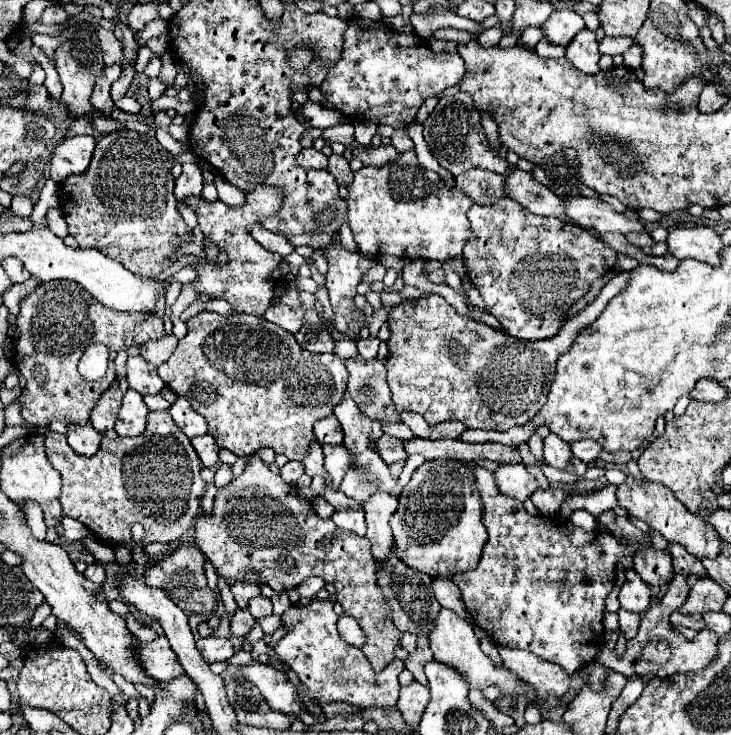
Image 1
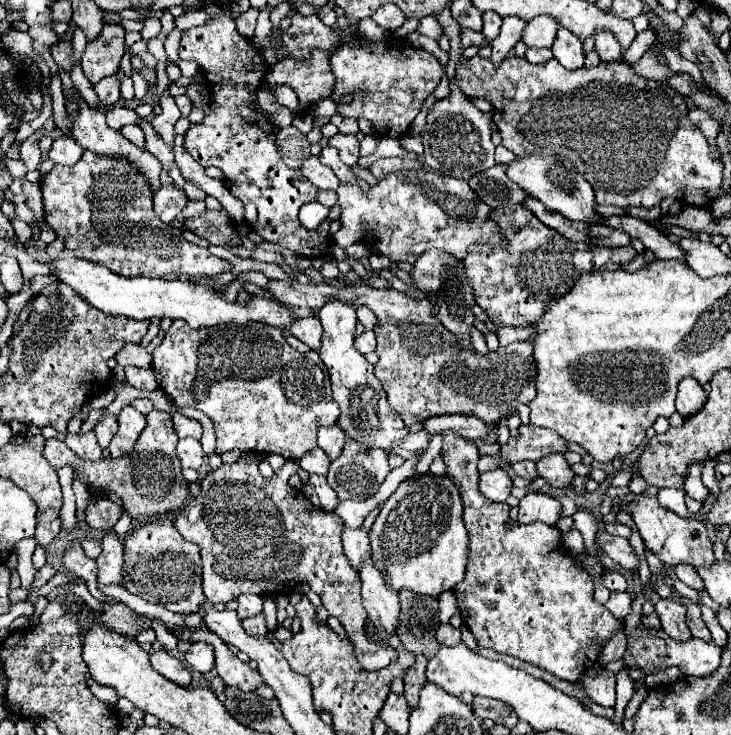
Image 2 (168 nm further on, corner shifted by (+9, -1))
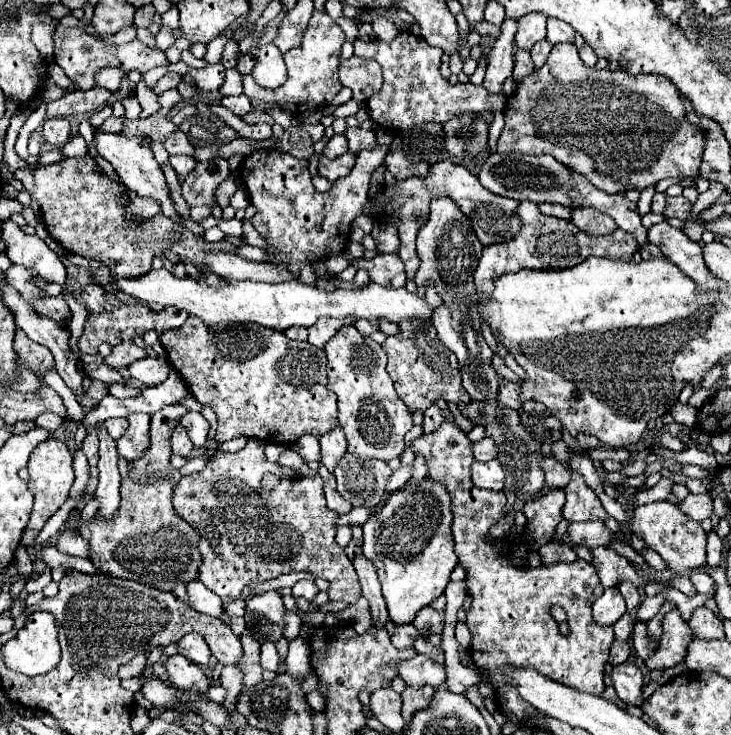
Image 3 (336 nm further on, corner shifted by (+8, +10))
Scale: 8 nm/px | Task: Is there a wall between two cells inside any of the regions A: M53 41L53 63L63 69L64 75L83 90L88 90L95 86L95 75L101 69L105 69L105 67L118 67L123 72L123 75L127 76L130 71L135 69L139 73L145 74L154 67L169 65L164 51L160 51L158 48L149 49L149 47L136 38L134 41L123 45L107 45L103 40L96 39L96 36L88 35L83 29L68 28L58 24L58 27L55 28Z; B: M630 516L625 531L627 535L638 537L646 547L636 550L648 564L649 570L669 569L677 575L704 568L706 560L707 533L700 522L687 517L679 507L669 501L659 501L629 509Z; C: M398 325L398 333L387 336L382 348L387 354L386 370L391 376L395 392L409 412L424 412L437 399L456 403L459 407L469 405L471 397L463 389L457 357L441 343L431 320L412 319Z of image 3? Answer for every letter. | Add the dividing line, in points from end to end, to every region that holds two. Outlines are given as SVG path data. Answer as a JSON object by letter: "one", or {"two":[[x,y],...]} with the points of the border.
{"A":"one","B":{"two":[[646,547],[652,548],[662,558],[667,568]]},"C":"one"}

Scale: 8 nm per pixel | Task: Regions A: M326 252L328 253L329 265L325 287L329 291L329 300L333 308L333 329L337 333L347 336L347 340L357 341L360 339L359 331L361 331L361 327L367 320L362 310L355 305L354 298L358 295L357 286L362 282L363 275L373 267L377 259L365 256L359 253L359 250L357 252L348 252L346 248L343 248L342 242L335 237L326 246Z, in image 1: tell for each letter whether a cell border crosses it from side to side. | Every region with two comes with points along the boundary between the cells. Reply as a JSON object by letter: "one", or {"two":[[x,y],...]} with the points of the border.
{"A":"one"}

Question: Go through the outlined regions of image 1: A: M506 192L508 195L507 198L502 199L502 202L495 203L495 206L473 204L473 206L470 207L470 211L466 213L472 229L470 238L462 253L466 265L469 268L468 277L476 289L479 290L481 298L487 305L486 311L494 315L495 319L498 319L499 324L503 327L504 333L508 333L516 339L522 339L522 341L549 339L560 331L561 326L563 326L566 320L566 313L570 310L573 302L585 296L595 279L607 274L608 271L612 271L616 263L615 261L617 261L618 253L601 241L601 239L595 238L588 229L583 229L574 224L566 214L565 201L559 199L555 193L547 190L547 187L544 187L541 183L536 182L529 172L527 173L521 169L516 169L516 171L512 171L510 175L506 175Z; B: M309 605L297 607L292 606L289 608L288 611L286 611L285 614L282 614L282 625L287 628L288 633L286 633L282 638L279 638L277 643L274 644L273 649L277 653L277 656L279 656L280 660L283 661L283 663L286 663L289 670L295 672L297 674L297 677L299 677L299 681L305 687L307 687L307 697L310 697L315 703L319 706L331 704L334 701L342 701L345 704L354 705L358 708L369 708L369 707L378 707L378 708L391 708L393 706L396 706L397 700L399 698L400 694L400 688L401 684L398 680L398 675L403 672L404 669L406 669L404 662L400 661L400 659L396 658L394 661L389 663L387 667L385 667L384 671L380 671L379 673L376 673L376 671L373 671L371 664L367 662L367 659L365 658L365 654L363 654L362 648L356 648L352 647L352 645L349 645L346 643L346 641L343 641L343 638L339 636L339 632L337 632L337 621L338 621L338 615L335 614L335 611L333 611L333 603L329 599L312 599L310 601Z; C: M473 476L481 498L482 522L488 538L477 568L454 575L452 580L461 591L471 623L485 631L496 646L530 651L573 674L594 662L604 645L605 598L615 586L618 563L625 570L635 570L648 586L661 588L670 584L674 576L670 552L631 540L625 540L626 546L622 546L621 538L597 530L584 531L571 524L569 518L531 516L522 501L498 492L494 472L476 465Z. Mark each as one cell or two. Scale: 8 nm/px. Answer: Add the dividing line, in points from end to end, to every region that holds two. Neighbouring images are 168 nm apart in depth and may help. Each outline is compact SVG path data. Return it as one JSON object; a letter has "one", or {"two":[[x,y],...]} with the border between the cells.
{"A":{"two":[[507,196],[514,198],[535,214],[556,217],[564,222],[573,224]]},"B":"one","C":{"two":[[644,545],[640,546],[632,554],[632,567]]}}

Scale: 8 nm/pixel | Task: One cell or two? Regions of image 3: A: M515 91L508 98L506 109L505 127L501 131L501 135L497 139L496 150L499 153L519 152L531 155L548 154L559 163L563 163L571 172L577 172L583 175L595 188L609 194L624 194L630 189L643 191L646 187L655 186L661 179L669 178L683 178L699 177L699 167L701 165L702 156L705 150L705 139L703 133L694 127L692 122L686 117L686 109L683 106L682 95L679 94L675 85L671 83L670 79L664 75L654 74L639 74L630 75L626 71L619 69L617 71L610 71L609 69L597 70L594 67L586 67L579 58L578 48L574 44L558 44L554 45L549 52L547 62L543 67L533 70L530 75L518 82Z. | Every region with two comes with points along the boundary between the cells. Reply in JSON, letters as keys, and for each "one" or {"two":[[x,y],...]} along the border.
{"A":"one"}

